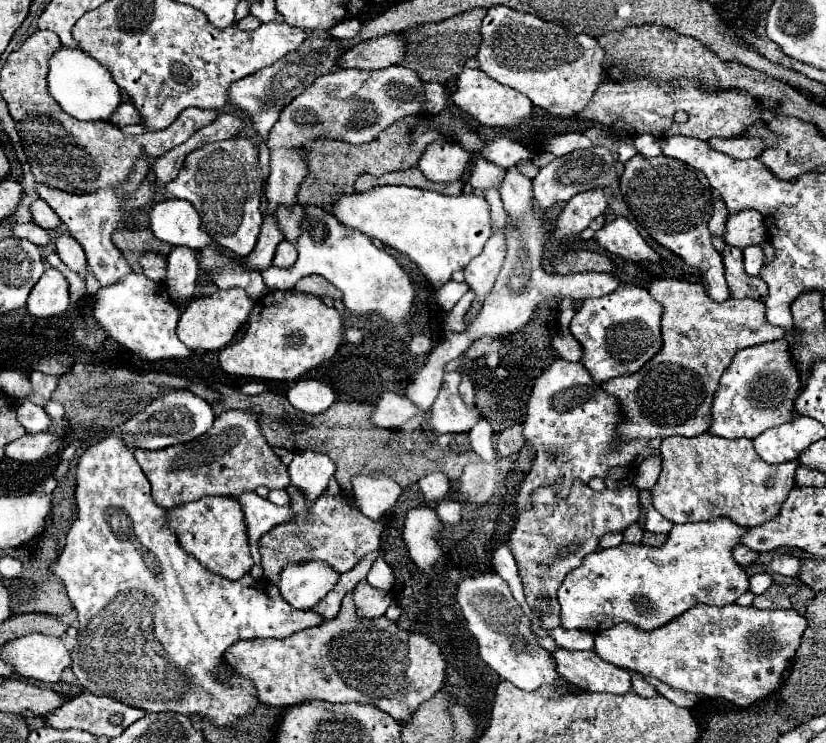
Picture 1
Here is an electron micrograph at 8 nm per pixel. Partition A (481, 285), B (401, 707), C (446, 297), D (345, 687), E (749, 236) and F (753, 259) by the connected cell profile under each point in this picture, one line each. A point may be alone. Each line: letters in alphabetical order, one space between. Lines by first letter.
A
B D
C
E
F

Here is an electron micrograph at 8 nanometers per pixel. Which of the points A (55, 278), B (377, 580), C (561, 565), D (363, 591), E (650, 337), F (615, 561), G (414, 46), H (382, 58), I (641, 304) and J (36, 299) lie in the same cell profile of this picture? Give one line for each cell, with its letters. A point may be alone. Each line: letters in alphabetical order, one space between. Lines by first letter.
A J
B
C
D
E I
F
G
H

